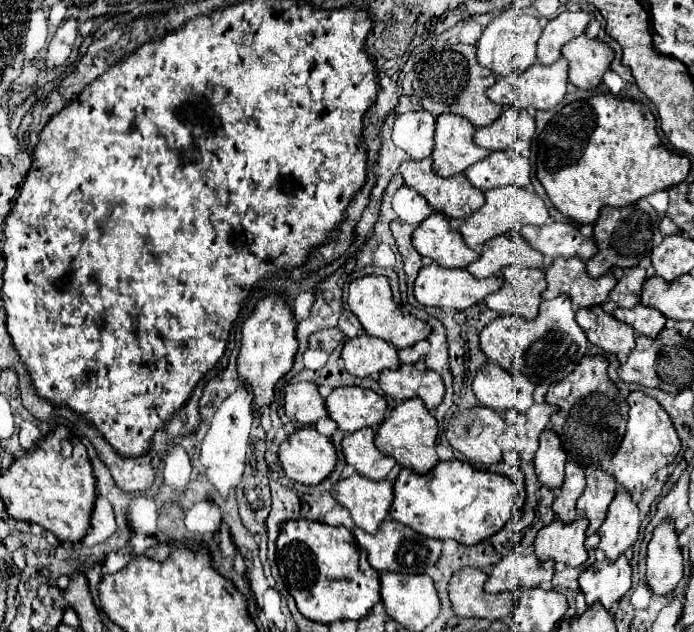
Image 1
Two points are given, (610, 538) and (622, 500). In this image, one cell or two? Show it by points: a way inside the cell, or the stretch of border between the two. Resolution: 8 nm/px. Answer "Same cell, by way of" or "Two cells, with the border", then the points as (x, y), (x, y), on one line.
Same cell, by way of (617, 531)

